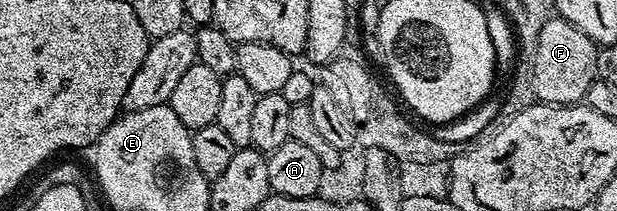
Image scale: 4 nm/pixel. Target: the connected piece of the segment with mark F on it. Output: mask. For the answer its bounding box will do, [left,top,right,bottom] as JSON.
[528,16,598,105]

